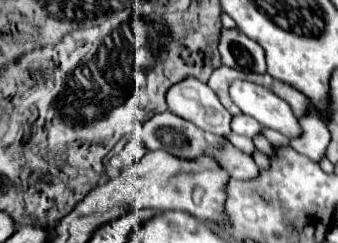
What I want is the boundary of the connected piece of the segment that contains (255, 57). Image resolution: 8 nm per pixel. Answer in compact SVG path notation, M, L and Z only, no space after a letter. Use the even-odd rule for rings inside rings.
M221 29L219 53L223 57L223 65L233 67L243 73L265 73L265 51L263 47L249 39L245 33L235 29Z

